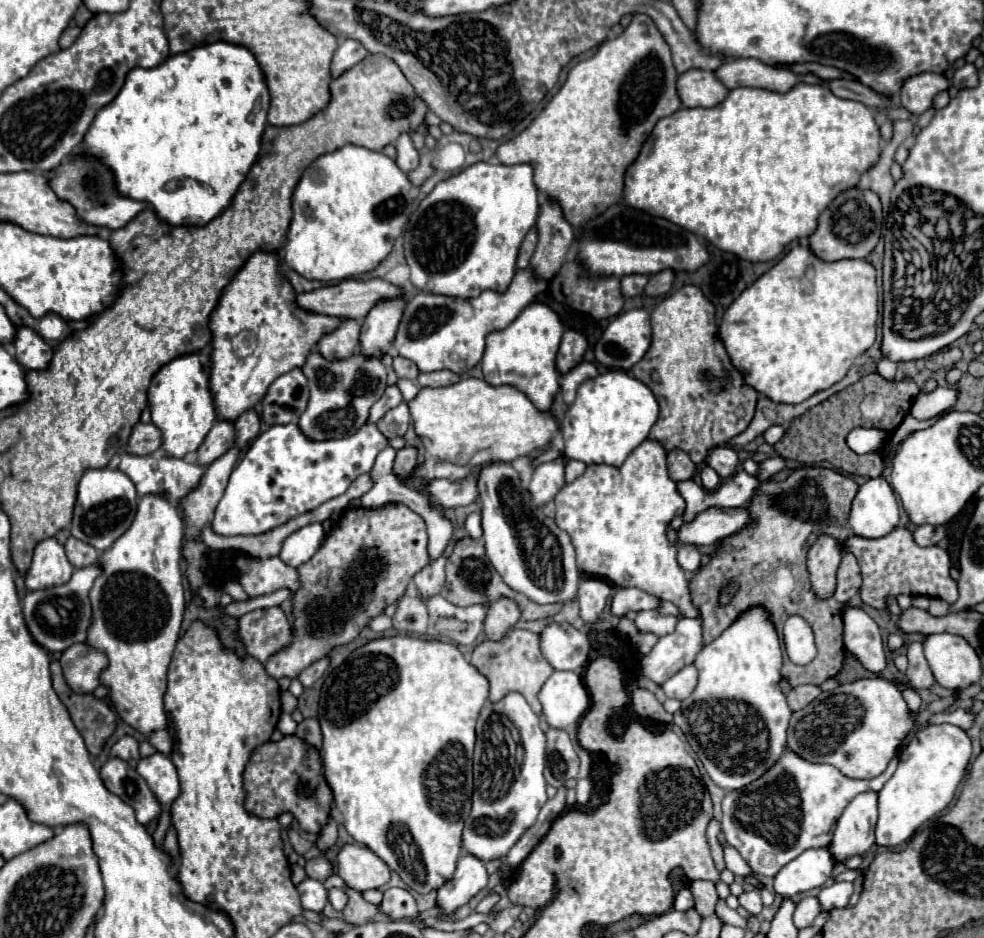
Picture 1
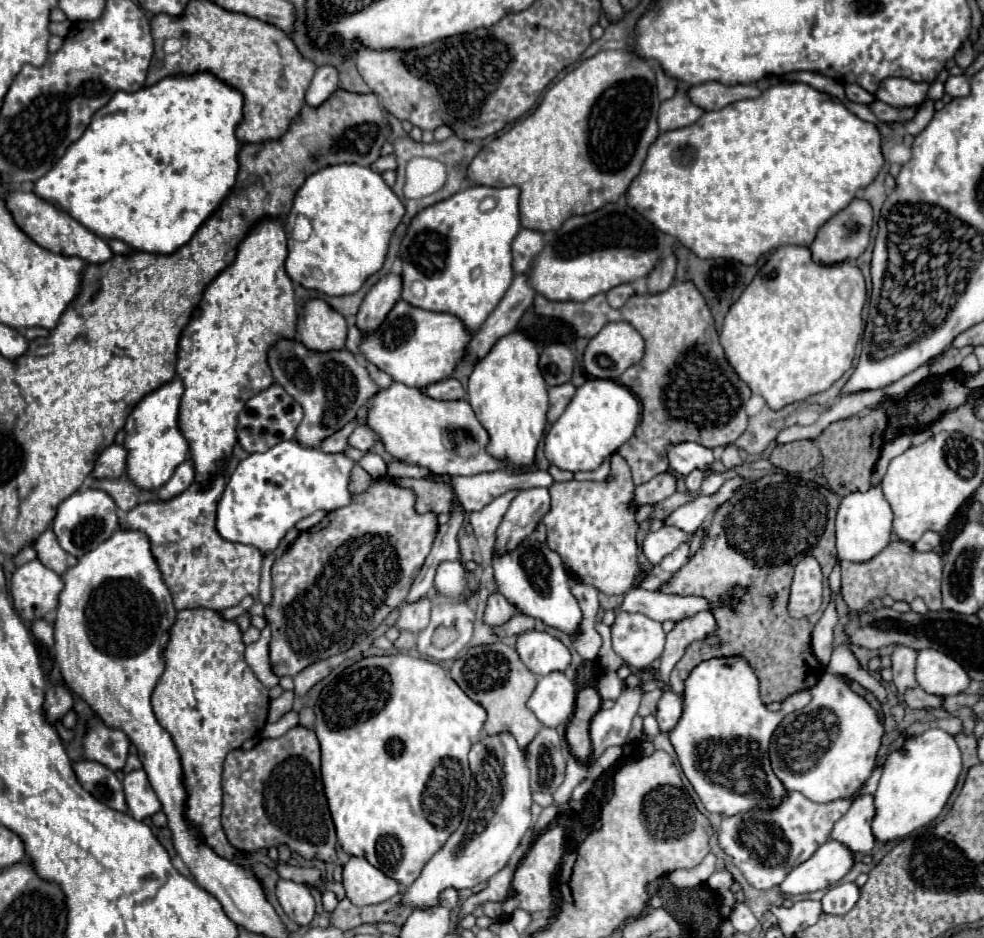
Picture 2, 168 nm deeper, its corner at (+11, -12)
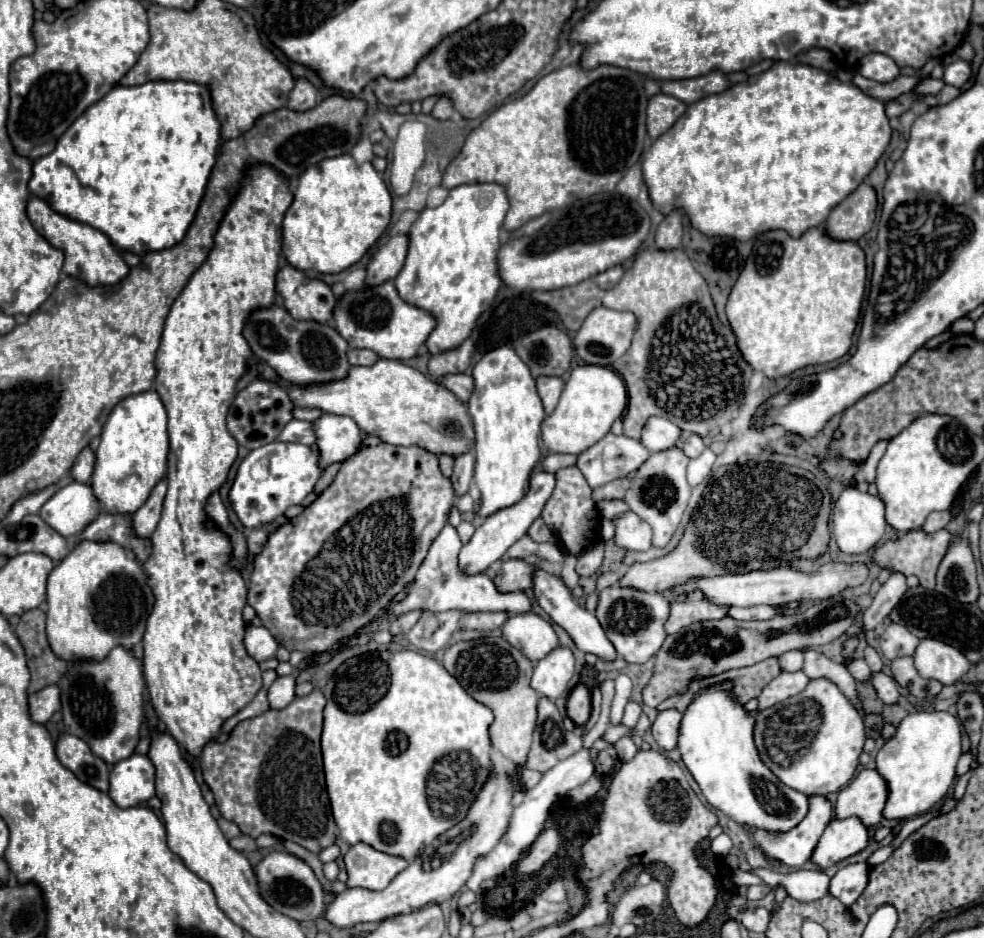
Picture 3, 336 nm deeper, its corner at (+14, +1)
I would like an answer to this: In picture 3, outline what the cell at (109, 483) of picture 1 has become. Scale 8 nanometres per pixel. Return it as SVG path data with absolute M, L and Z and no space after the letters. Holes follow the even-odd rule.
M72 482L60 488L40 510L40 518L64 538L78 536L100 514L100 502L90 484Z

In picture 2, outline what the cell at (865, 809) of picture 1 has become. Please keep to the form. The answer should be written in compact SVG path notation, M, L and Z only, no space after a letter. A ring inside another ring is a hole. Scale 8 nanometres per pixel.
M859 795L849 811L835 823L831 839L845 843L853 853L869 853L875 845L871 821L875 819L873 795Z

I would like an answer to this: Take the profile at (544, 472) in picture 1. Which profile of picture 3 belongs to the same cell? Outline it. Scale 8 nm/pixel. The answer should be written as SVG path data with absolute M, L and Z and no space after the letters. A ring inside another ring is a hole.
M534 472L530 476L530 484L528 484L528 492L526 496L516 502L514 506L508 506L508 508L502 508L498 512L494 512L492 516L488 516L474 532L472 540L468 544L462 546L460 550L460 568L466 572L466 574L480 574L484 572L490 564L494 564L496 560L502 558L502 554L516 542L520 540L530 524L540 516L544 504L548 502L548 498L552 496L554 492L554 486L556 486L556 480L554 480L554 474L546 474L546 472Z

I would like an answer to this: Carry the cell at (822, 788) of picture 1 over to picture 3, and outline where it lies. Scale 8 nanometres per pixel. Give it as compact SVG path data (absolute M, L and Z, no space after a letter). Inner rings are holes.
M812 794L808 798L810 798L810 810L808 810L806 818L798 826L794 826L794 830L788 830L786 834L770 834L770 830L750 830L752 838L754 838L754 846L764 854L764 858L778 860L792 868L802 866L810 858L826 824L832 820L832 802L826 796L818 796L818 794Z

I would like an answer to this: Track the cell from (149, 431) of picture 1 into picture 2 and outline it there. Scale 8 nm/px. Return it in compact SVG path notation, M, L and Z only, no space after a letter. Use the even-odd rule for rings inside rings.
M111 445L97 457L95 467L91 471L91 477L95 477L95 479L119 479L121 475L125 475L125 463L127 463L125 447Z

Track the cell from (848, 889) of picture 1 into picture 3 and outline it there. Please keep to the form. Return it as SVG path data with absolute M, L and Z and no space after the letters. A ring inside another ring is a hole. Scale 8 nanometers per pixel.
M858 862L858 864L848 864L840 868L834 878L830 880L828 892L838 898L842 904L850 906L866 888L868 882L868 864Z

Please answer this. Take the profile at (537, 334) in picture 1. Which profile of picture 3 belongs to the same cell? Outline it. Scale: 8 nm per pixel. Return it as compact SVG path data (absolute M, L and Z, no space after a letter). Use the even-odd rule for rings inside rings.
M498 346L486 352L476 362L472 378L474 394L468 400L468 412L476 430L474 482L482 494L478 516L486 518L496 510L516 504L526 494L530 472L540 460L538 434L546 414L530 368L518 358L512 346Z

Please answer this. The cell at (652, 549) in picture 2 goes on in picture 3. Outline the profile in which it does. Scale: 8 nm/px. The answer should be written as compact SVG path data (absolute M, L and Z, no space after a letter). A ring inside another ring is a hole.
M626 512L616 518L616 544L626 550L648 550L652 546L652 530L638 514Z

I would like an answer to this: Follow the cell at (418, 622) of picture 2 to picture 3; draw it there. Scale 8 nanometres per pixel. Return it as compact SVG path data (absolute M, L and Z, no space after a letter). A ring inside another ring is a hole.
M410 610L410 614L402 614L402 618L398 618L398 622L394 622L394 626L392 626L392 636L408 632L418 622L420 614L422 614L422 610Z

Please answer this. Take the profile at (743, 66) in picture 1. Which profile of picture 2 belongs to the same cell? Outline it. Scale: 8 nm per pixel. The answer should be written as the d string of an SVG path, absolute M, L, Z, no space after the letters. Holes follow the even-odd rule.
M717 81L701 83L687 89L687 97L691 99L691 103L701 107L703 111L723 109L735 101L753 99L757 95L761 95L761 91L755 85L723 85Z

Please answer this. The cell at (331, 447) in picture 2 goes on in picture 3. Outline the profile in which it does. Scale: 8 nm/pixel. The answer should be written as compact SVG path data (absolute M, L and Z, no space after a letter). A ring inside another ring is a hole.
M292 420L282 434L278 436L282 442L300 442L306 446L314 446L314 424L306 420Z

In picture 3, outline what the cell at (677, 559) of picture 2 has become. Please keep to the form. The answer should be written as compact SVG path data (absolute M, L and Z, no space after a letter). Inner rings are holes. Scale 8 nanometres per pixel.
M674 446L664 452L650 454L650 458L640 466L640 470L630 474L632 486L624 502L630 506L632 512L636 512L640 518L644 518L652 526L654 530L652 544L658 548L668 546L686 510L686 504L690 498L690 486L686 482L686 466L688 466L688 458L678 446Z

